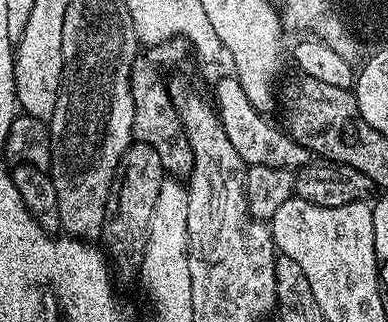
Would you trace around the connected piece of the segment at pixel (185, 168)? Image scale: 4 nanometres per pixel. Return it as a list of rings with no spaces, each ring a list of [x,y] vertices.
[[[171,40],[161,46],[151,46],[134,62],[130,83],[132,84],[132,104],[134,105],[134,136],[137,141],[156,148],[162,161],[163,171],[170,176],[189,175],[194,157],[186,134],[182,130],[182,121],[170,99],[167,83],[162,82],[161,66],[169,62],[178,62],[182,58],[183,43]]]

